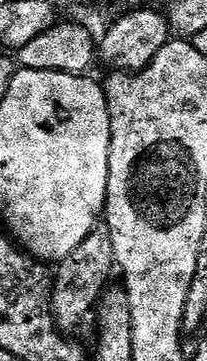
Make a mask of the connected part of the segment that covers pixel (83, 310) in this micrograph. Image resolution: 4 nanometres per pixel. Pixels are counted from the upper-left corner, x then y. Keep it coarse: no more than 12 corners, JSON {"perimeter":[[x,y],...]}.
{"perimeter":[[94,228],[52,275],[50,307],[74,333],[116,271],[112,237]]}

